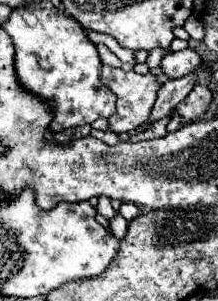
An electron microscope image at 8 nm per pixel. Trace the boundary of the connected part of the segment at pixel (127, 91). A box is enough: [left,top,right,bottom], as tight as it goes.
[101,66,163,134]

